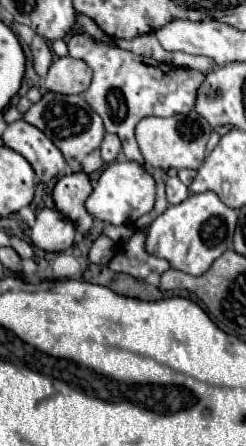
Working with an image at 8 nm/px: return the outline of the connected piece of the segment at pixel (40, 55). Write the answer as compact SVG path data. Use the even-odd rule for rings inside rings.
M34 36L30 50L32 50L32 56L34 56L34 70L38 72L38 76L46 76L48 68L52 64L52 52L50 52L46 40L42 36Z

